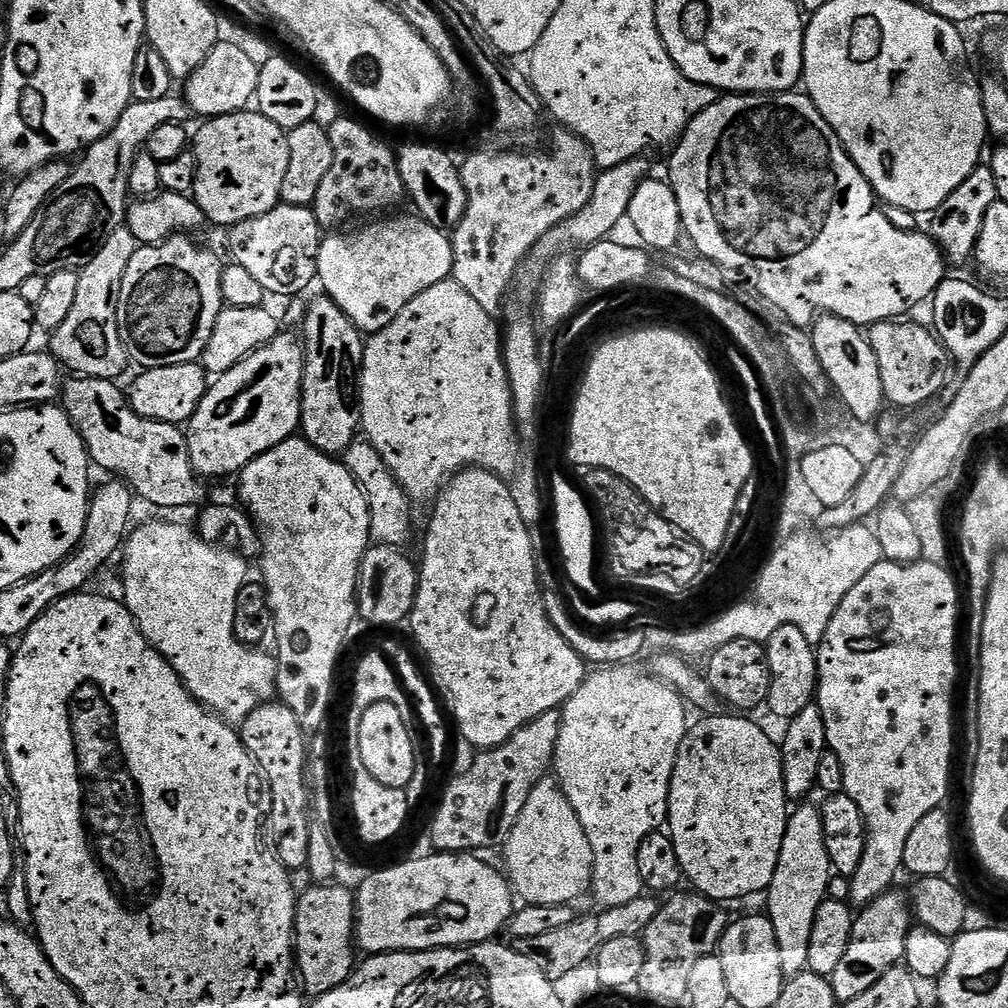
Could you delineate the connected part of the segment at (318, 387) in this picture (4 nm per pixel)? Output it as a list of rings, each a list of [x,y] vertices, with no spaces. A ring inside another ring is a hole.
[[[323,294],[317,296],[304,312],[304,381],[301,383],[299,431],[303,439],[318,450],[339,457],[351,447],[361,431],[358,377],[366,340],[331,298]]]

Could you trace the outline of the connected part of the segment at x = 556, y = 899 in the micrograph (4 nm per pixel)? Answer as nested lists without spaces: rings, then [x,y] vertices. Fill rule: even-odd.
[[[545,778],[530,790],[530,798],[526,798],[526,806],[522,806],[522,814],[518,814],[518,822],[514,822],[514,830],[503,845],[504,860],[508,863],[507,879],[517,897],[521,896],[524,904],[572,904],[583,892],[587,893],[592,886],[594,870],[594,850],[590,850],[590,838],[586,838],[586,830],[582,830],[582,822],[578,822],[578,814],[574,814],[574,806],[566,798],[555,779]]]

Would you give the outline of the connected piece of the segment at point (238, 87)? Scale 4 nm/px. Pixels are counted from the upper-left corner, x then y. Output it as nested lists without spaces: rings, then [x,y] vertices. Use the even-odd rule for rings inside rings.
[[[217,42],[214,50],[206,54],[206,62],[198,66],[183,81],[182,97],[188,104],[189,113],[196,112],[200,118],[211,118],[214,116],[229,116],[235,112],[243,112],[256,99],[258,90],[258,78],[260,77],[260,66],[253,59],[249,59],[246,51],[238,50],[238,47]]]

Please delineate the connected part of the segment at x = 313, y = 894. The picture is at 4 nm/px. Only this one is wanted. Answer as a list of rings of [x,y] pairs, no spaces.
[[[337,882],[313,883],[312,887],[299,893],[296,901],[296,931],[294,933],[294,964],[298,969],[298,980],[303,991],[315,998],[342,986],[352,977],[357,967],[358,949],[354,943],[356,935],[356,901],[353,889],[343,888]]]

